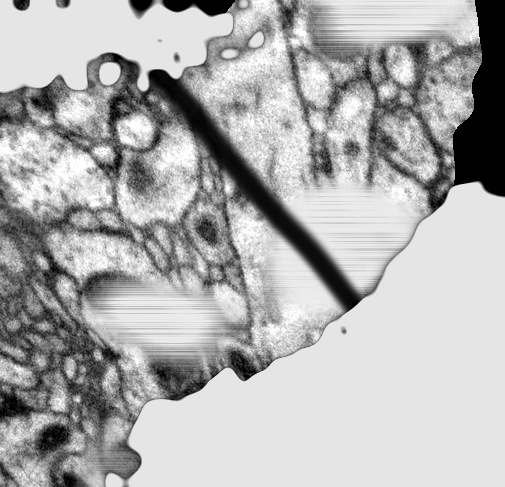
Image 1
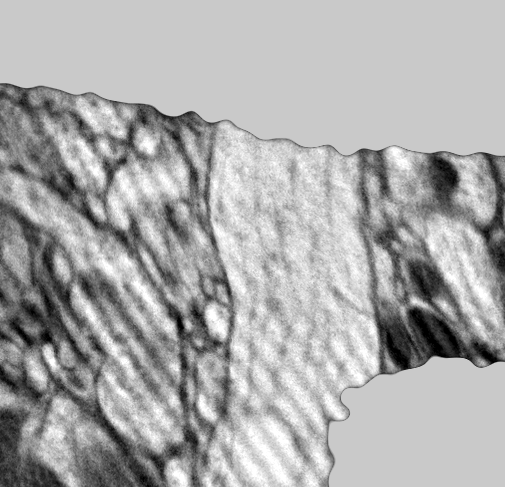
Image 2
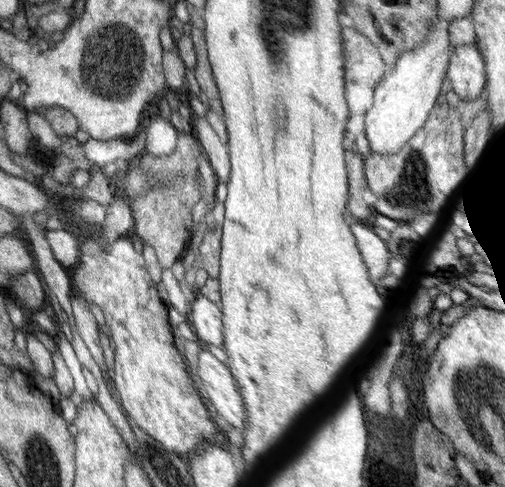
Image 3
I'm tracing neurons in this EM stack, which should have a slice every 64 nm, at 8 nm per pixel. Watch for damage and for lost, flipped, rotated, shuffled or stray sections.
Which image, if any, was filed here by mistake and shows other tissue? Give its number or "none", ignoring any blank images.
none

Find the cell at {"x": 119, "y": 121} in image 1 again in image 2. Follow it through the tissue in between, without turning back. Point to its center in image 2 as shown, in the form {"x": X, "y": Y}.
{"x": 146, "y": 140}

